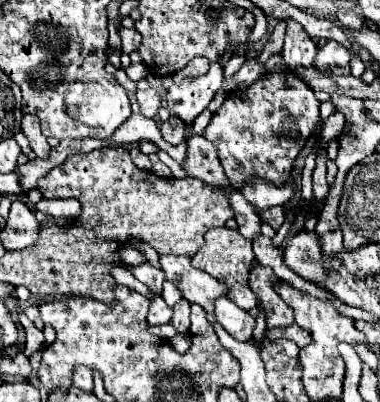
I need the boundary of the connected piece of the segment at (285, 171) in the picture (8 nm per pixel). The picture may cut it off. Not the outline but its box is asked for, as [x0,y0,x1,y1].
[203,69,319,187]

